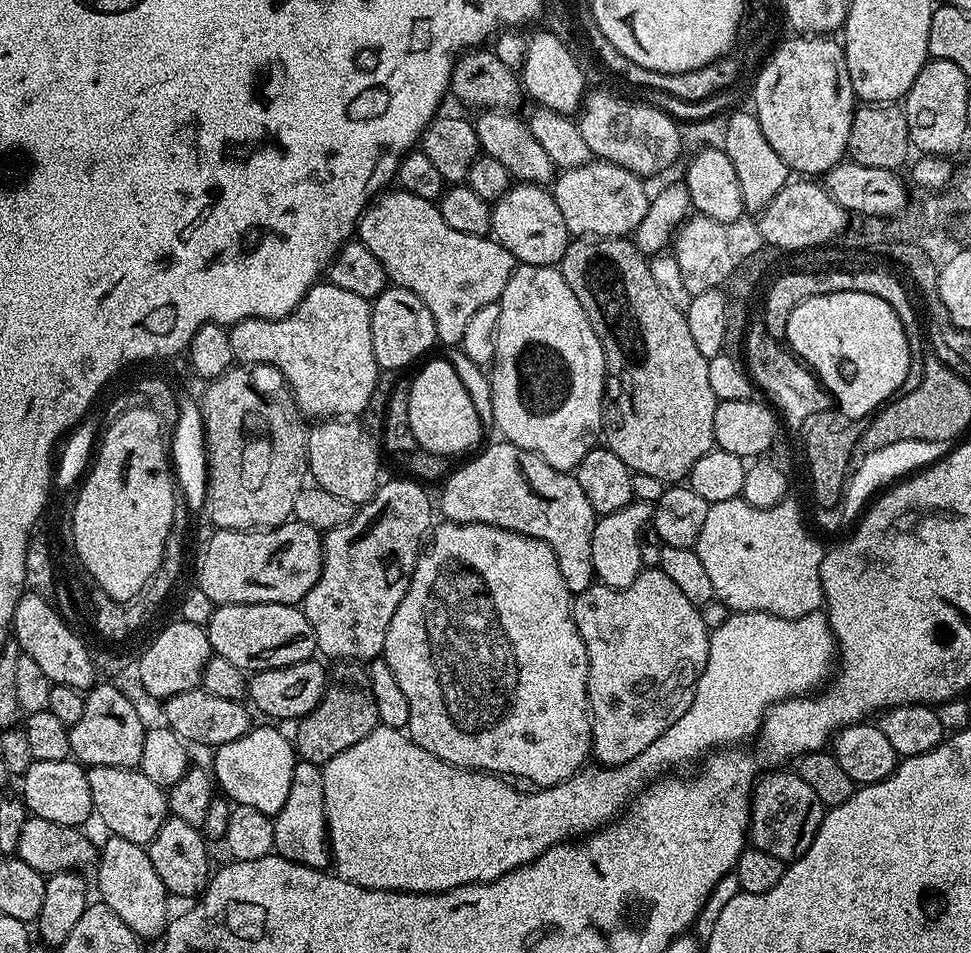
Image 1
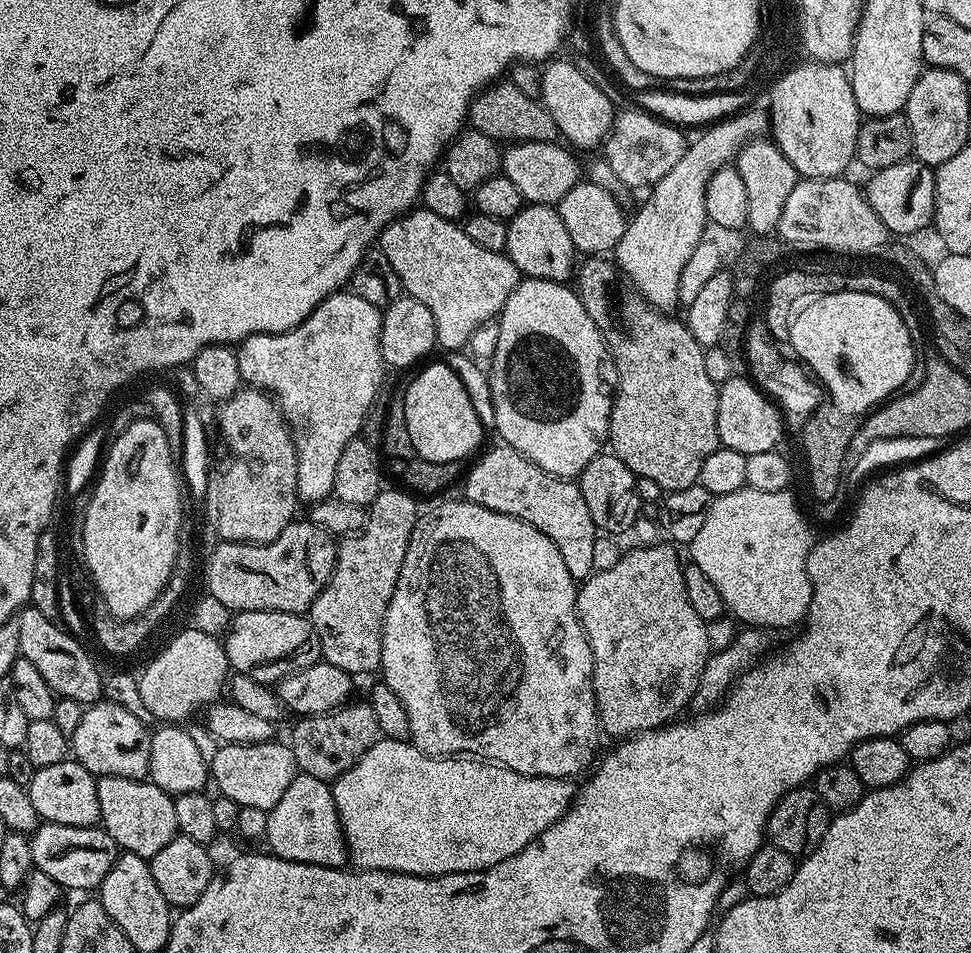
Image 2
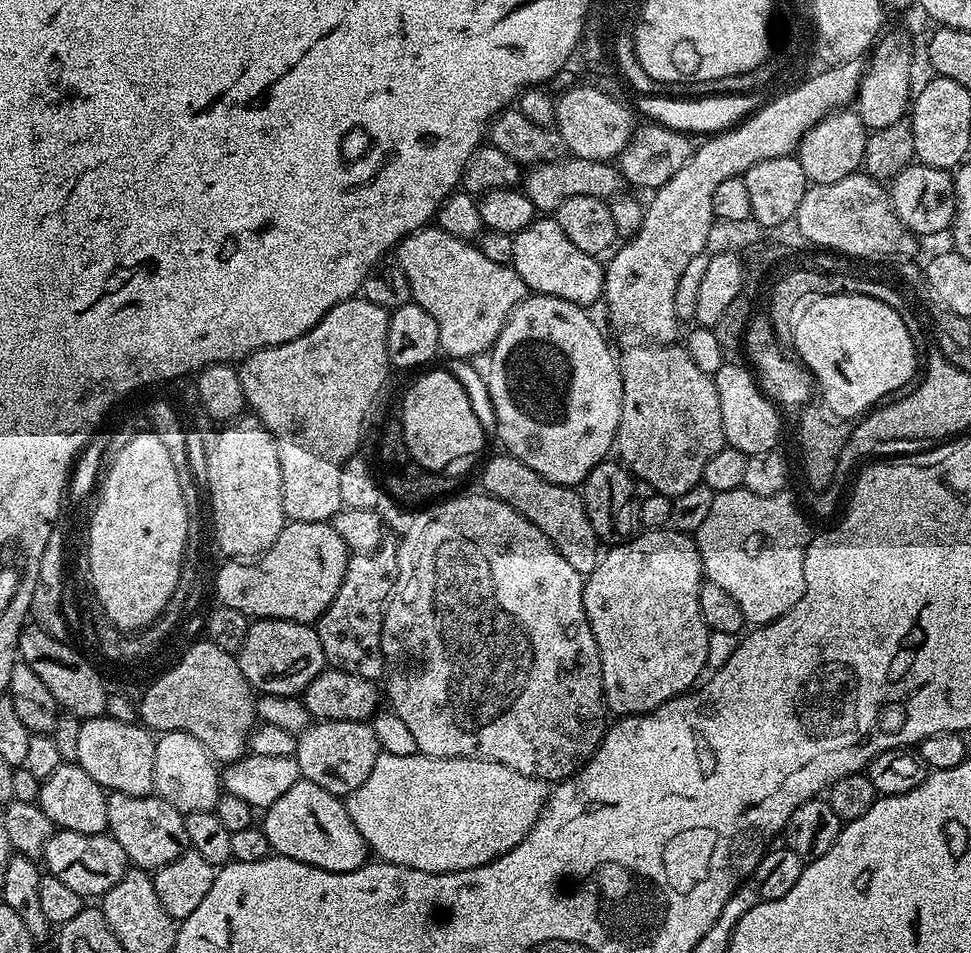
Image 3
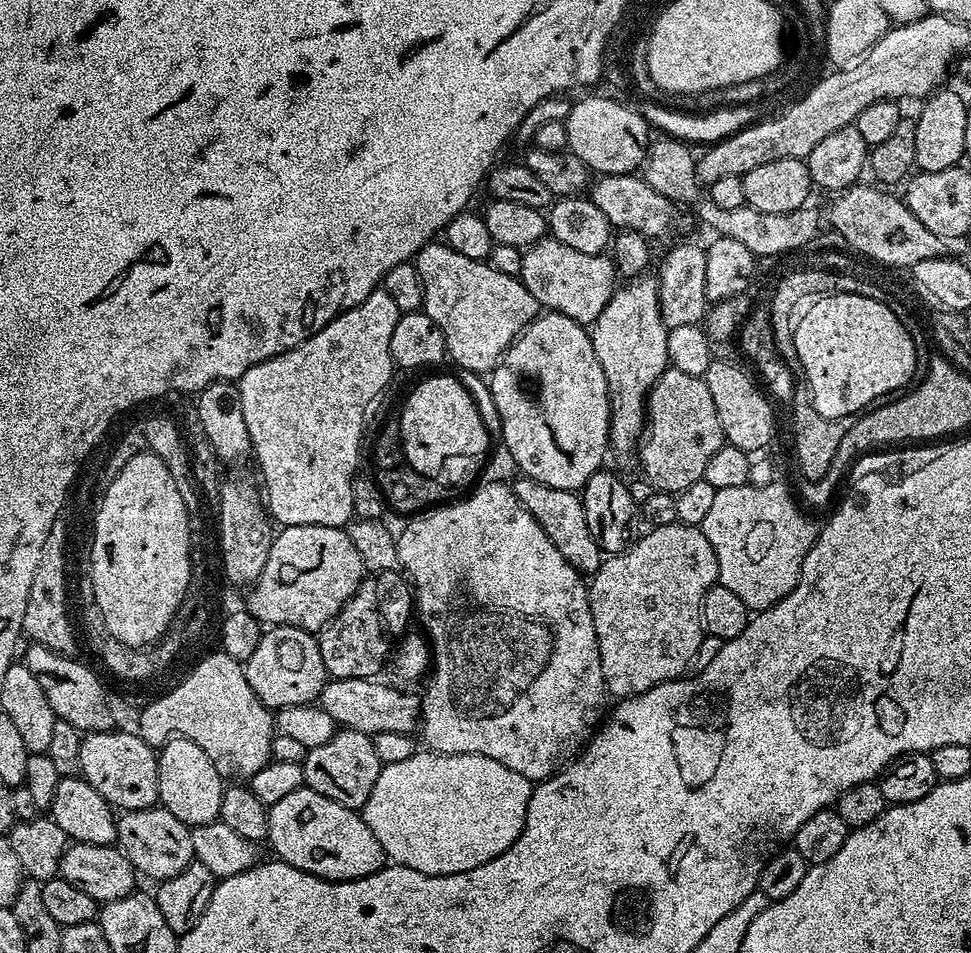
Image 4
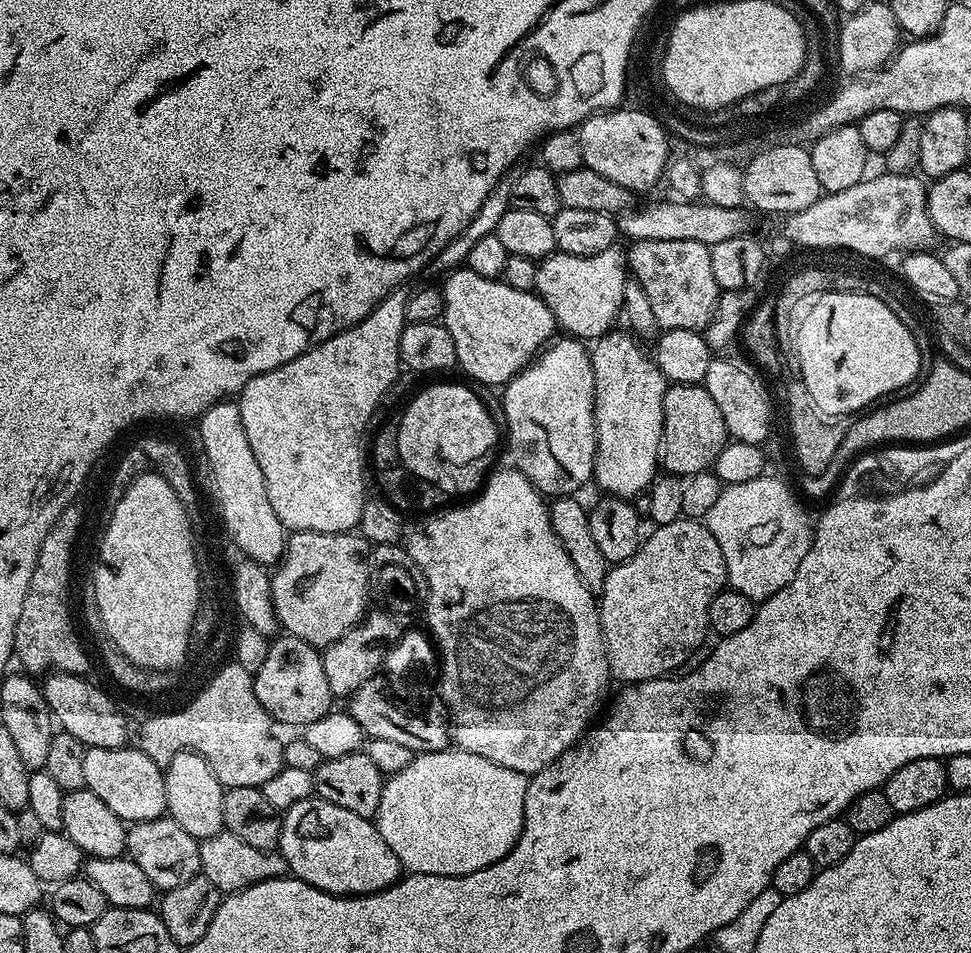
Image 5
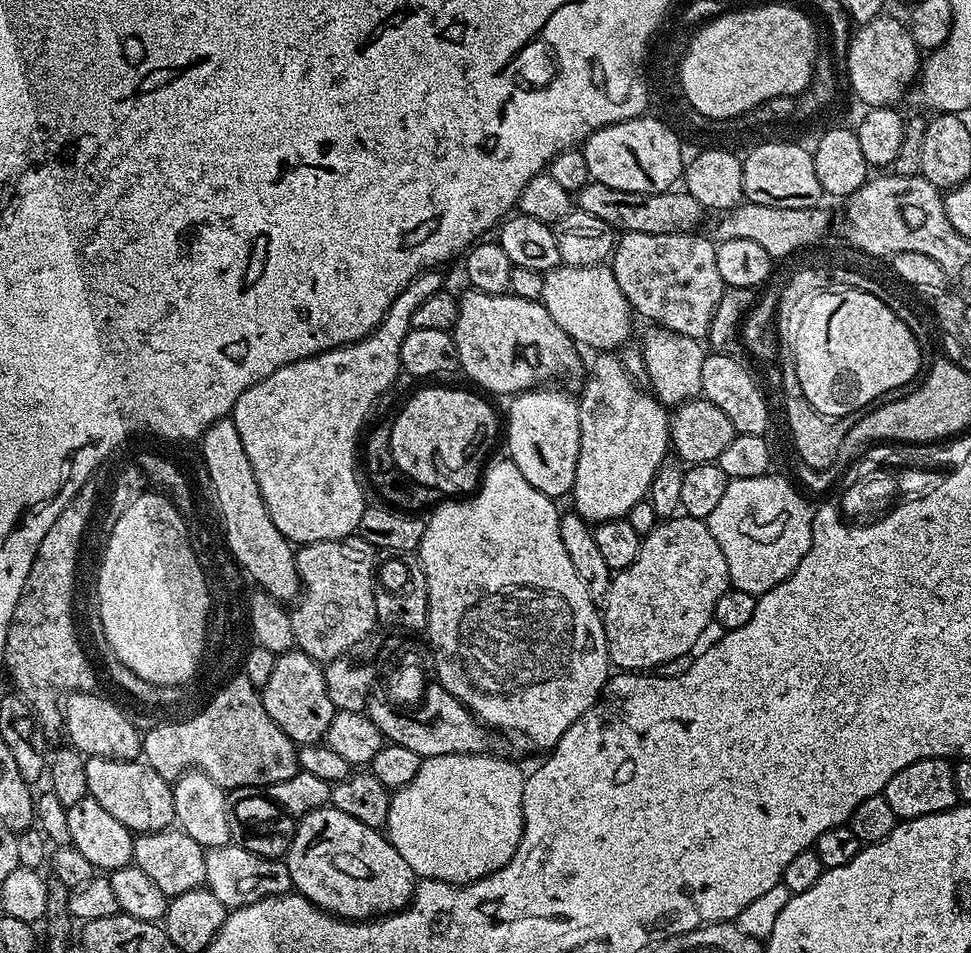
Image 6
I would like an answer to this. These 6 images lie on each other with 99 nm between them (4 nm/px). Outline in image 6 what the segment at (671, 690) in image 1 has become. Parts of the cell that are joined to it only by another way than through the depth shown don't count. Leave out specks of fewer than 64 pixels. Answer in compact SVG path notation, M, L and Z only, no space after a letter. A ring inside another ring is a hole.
M683 514L657 523L640 542L638 558L629 568L611 577L608 599L602 608L604 633L608 639L608 658L617 669L637 674L654 670L660 664L691 653L692 644L700 640L714 614L717 596L726 590L726 569L722 550L716 548L714 534L708 532L707 523Z

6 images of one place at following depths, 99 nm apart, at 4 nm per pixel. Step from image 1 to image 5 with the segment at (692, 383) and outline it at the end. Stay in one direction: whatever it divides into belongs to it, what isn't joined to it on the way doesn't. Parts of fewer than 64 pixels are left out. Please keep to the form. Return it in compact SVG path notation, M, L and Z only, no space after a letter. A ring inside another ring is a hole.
M672 384L664 396L664 425L660 439L660 464L665 473L681 478L690 474L707 472L713 467L718 454L729 443L730 437L726 430L726 422L722 422L722 414L714 403L714 398L699 384Z

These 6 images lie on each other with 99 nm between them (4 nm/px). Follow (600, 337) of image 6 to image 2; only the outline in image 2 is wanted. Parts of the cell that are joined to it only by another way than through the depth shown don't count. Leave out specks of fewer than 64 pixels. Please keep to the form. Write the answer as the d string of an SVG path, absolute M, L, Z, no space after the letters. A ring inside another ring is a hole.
M528 204L520 209L518 215L507 221L508 233L506 234L506 254L514 262L521 277L533 280L554 280L568 282L573 279L574 269L578 264L578 253L574 242L570 242L570 233L562 223L559 211L547 204Z

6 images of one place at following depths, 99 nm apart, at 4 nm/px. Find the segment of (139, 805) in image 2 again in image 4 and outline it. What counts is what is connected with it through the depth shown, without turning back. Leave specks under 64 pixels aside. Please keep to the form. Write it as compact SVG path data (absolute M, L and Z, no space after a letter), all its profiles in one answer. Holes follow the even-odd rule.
M163 806L124 812L116 822L116 844L130 858L137 873L141 877L149 876L153 882L174 878L174 874L182 874L194 862L192 829L178 822Z

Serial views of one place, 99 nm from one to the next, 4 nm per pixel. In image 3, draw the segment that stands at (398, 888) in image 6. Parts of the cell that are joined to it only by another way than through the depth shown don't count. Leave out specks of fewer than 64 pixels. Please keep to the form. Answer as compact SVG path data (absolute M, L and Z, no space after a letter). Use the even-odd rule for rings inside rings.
M300 779L263 813L264 836L273 853L298 862L306 862L327 872L358 870L369 859L368 843L358 834L358 826L348 813L341 797L314 786L314 782Z

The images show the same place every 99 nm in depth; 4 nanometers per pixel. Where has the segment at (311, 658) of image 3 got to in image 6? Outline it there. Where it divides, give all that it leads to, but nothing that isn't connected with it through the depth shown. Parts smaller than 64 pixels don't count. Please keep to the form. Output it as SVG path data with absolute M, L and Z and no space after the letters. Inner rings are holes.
M299 650L277 655L270 682L266 682L262 690L262 699L266 714L270 714L272 721L297 746L320 744L327 737L328 727L337 712L330 702L330 694L326 694L323 667Z

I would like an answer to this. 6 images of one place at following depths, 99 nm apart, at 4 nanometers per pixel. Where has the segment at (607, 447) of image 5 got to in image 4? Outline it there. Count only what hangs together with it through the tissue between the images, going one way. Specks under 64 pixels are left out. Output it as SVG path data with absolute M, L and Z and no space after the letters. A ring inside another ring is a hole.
M643 274L629 279L623 286L617 287L612 293L610 302L598 314L595 324L590 331L594 342L594 354L598 354L598 363L602 365L602 374L606 374L608 393L612 395L612 417L608 438L610 448L615 452L637 451L642 437L646 431L646 401L656 380L669 367L668 337L670 330L664 325L660 313L660 286L655 275Z

